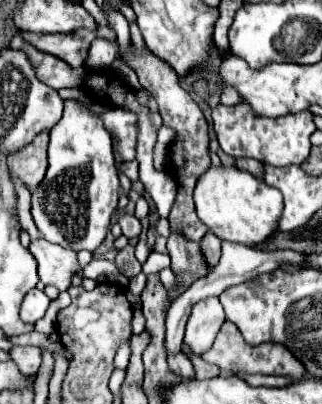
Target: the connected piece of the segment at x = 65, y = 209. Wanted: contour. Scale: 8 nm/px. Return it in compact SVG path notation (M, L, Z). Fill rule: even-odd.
M66 99L62 119L50 129L46 177L32 193L32 217L36 221L38 231L44 235L44 239L52 243L70 247L74 251L86 249L92 253L104 241L110 229L110 219L118 205L118 191L120 191L120 181L118 181L118 173L114 165L112 139L110 139L110 133L104 129L100 115L88 109L86 103L82 101Z

